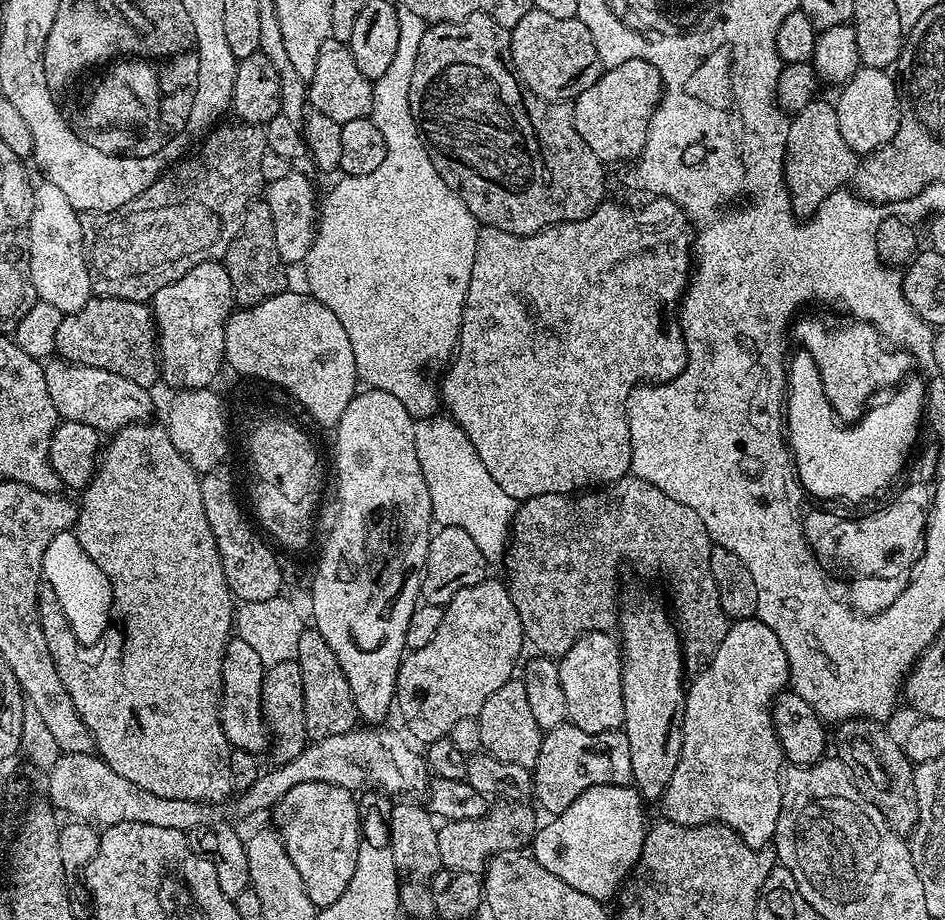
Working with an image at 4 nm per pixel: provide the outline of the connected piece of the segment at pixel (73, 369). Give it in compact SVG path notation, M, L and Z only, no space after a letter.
M59 358L49 359L43 367L46 390L50 390L50 399L63 419L86 422L101 434L115 434L127 424L139 424L151 417L148 415L152 412L153 393L138 386L138 382L130 382L130 378L122 378L122 374L85 364L70 364Z

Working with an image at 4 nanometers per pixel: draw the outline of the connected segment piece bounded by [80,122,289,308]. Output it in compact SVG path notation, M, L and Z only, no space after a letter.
M231 123L213 127L199 141L195 151L161 173L143 199L127 202L112 212L83 213L80 225L84 231L88 273L96 296L148 302L158 290L162 290L162 286L182 278L186 270L194 270L194 266L207 260L221 258L226 274L230 274L233 301L240 308L266 302L266 298L277 296L289 287L289 269L278 254L278 242L274 242L274 218L267 199L260 198L248 208L248 203L259 192L261 195L265 187L262 154L268 151L268 143L264 129L259 124Z

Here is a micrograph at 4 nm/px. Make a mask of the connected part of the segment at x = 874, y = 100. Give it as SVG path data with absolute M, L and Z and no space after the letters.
M863 66L856 69L848 83L839 89L840 97L834 100L836 110L836 125L838 130L842 130L842 138L851 152L857 154L867 154L877 152L882 146L886 146L894 138L894 134L900 125L900 93L895 79L888 77L889 73L882 68L865 68Z

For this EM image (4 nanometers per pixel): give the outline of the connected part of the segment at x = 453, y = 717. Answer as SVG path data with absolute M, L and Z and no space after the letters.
M486 578L474 586L466 586L466 590L458 590L458 594L454 594L444 608L438 634L434 634L426 646L409 651L400 661L394 704L398 712L400 708L400 716L408 727L407 735L427 746L435 740L445 739L452 727L462 722L462 718L479 717L482 706L486 706L486 698L490 698L490 694L494 694L494 690L501 688L507 680L513 679L515 672L512 671L523 648L526 648L526 641L522 622L503 579Z

